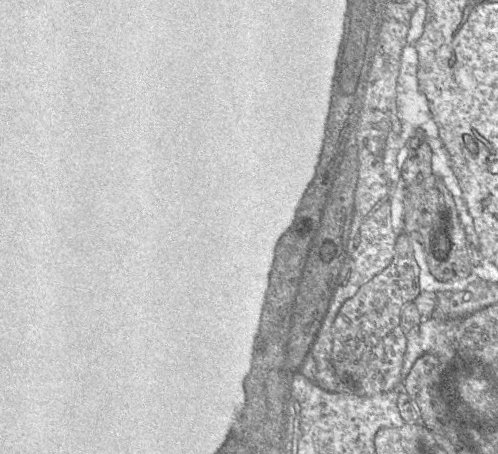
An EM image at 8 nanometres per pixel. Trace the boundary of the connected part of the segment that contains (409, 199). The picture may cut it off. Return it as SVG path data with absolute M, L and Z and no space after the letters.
M433 173L421 184L403 187L404 232L411 243L418 242L424 251L431 275L440 282L454 282L472 273L470 245L460 221L456 204L444 181Z

